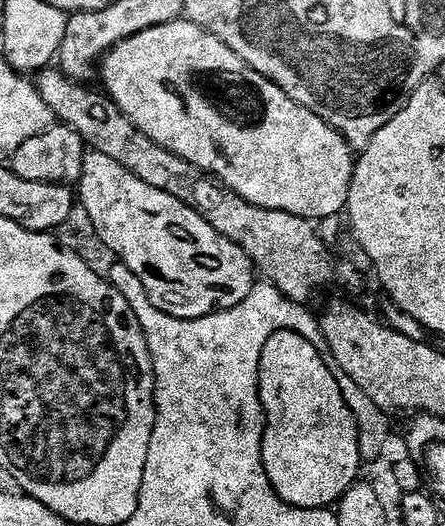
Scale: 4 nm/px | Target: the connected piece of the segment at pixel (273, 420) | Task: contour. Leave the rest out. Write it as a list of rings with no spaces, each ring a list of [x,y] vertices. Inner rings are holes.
[[[283,330],[271,334],[267,338],[267,346],[263,346],[263,358],[259,362],[259,394],[261,395],[261,405],[265,411],[265,433],[263,434],[263,466],[275,494],[284,504],[290,504],[296,508],[329,508],[340,501],[342,494],[351,487],[352,484],[358,483],[363,463],[359,452],[359,429],[351,410],[343,400],[342,391],[339,390],[339,383],[335,380],[334,374],[327,366],[325,356],[307,340],[291,330]]]

